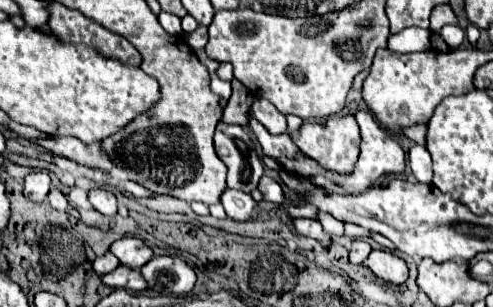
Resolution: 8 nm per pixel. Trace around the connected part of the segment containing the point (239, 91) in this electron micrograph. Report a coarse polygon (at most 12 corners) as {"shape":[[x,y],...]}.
{"shape":[[237,79],[223,109],[225,123],[247,125],[253,95]]}

